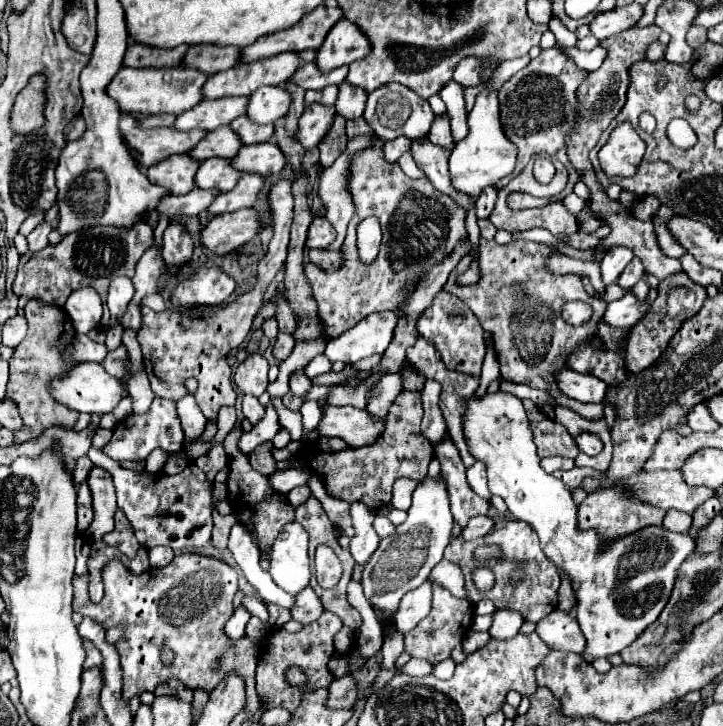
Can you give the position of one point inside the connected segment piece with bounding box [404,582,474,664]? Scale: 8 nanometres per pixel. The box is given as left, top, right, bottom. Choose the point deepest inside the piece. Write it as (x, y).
(443, 629)

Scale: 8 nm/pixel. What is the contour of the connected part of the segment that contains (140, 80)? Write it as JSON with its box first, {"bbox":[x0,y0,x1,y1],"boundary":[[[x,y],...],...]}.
{"bbox":[108,66,208,114],"boundary":[[[178,66],[170,68],[160,68],[160,70],[132,70],[132,68],[122,68],[116,78],[108,86],[108,94],[118,102],[122,112],[142,112],[142,114],[182,114],[184,110],[194,108],[204,96],[202,96],[202,86],[208,80],[208,74],[200,74],[200,70],[180,70]]]}

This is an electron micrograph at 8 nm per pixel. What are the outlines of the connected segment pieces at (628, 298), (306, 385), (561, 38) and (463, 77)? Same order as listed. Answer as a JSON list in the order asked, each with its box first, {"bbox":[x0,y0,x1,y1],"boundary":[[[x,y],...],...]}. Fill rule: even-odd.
[{"bbox":[604,288,657,328],"boundary":[[[650,288],[648,300],[640,306],[636,302],[634,294],[632,292],[626,292],[624,298],[608,304],[608,308],[604,312],[604,322],[608,322],[612,328],[630,328],[630,326],[634,326],[648,312],[652,300],[657,298],[657,295],[657,290]]]},{"bbox":[290,370,310,396],"boundary":[[[298,370],[298,372],[294,372],[292,374],[292,380],[290,380],[290,390],[296,394],[296,396],[304,396],[308,390],[310,390],[310,378],[302,372],[302,370]]]},{"bbox":[550,18,578,48],"boundary":[[[552,18],[552,20],[550,20],[550,30],[554,32],[556,42],[558,42],[562,48],[576,48],[576,42],[578,42],[576,34],[570,32],[570,30],[566,30],[558,18]]]},{"bbox":[454,58,482,86],"boundary":[[[464,58],[454,70],[454,80],[460,82],[462,86],[478,86],[478,84],[482,84],[482,66],[478,62],[480,60]]]}]

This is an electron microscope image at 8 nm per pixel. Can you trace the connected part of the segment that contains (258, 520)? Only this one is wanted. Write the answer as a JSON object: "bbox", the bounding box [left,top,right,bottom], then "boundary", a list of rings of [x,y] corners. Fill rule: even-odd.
{"bbox":[224,426,294,554],"boundary":[[[234,426],[230,434],[224,438],[224,448],[228,452],[228,494],[236,506],[236,518],[238,522],[250,532],[252,542],[258,546],[260,552],[270,554],[270,546],[276,540],[276,534],[280,534],[280,528],[284,528],[288,522],[294,520],[294,508],[286,502],[286,494],[280,494],[272,488],[270,478],[252,470],[248,462],[248,454],[238,450],[238,440],[244,434],[240,426]]]}

